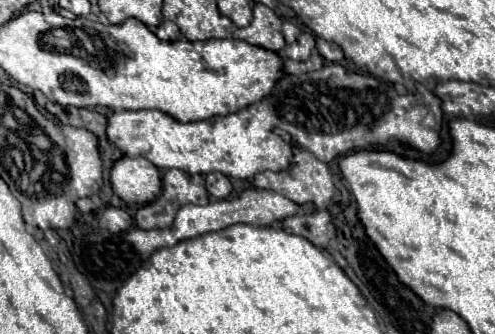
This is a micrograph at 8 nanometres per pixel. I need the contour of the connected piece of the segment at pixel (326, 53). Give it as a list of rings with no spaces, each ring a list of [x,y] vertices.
[[[317,38],[317,50],[319,50],[319,54],[321,54],[325,60],[329,60],[329,62],[343,62],[343,60],[345,60],[343,50],[341,50],[335,42]]]

